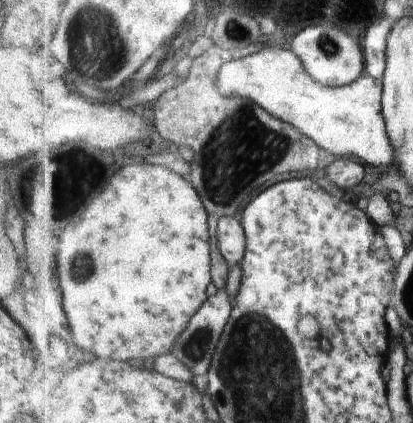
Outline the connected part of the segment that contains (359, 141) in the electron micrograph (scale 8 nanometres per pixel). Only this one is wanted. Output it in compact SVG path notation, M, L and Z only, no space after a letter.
M265 48L243 59L224 64L218 72L218 88L224 96L246 96L260 104L270 114L296 124L306 136L322 146L326 154L334 159L339 157L358 156L372 166L385 166L388 170L396 169L396 148L390 140L388 122L384 116L384 82L366 74L350 86L326 86L316 82L308 72L304 61L294 50L286 48Z

